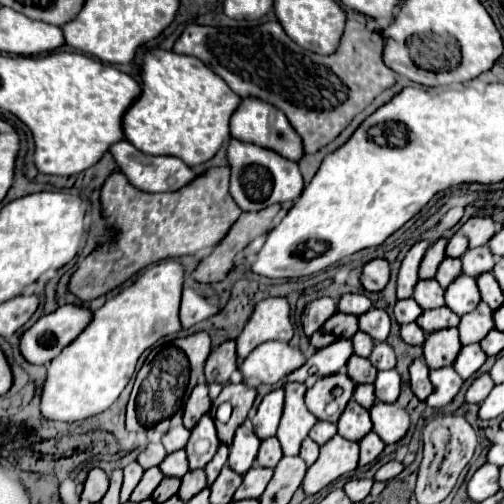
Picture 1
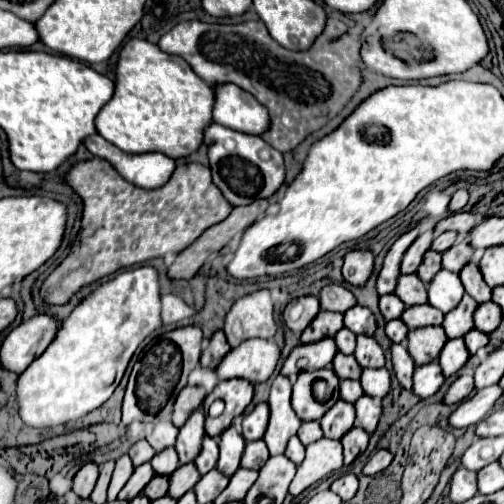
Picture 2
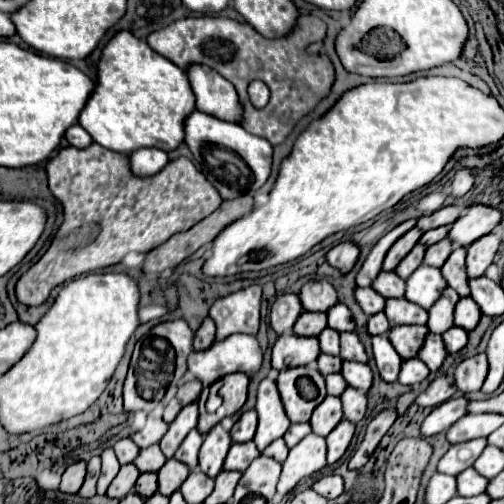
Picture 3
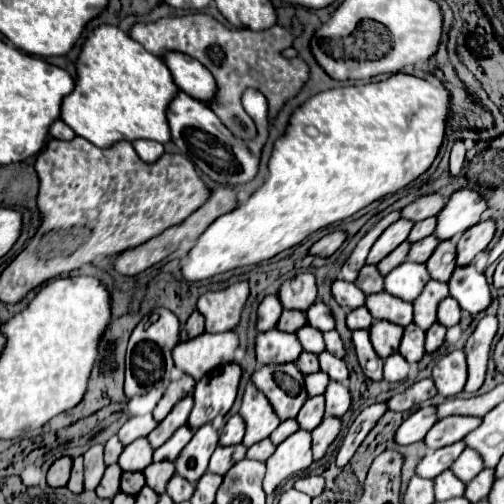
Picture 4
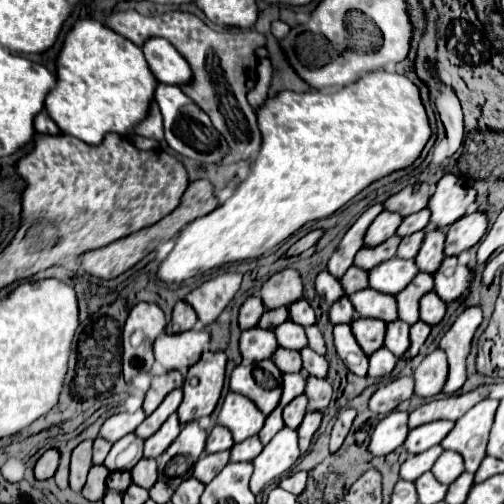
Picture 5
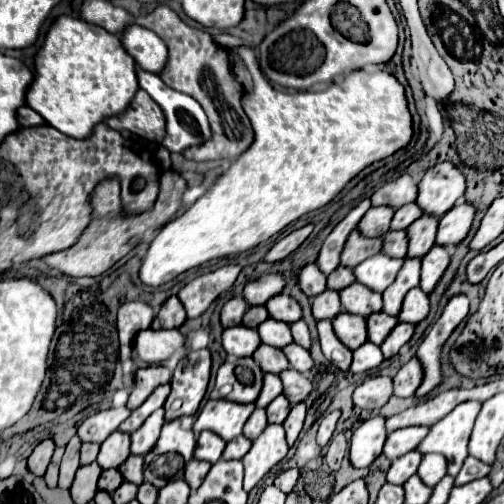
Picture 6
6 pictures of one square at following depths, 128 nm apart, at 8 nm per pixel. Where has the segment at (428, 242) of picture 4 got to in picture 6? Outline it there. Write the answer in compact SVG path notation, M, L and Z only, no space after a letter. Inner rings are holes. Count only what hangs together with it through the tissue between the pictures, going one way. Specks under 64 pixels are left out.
M388 230L388 232L382 236L382 252L384 252L386 256L404 258L404 256L406 256L406 248L408 248L406 232Z

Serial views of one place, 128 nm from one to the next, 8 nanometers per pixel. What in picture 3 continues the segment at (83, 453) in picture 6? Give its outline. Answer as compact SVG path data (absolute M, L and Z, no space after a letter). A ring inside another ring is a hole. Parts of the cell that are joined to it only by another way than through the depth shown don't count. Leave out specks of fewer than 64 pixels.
M122 438L118 440L114 446L114 452L116 452L116 458L120 460L120 464L126 464L126 462L132 462L134 456L138 456L138 446L134 446L134 442L130 438Z

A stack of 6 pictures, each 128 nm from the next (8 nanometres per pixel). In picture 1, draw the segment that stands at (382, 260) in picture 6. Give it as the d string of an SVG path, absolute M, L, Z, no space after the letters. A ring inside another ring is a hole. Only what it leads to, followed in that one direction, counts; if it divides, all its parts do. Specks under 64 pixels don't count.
M460 274L446 288L446 306L460 316L474 310L478 302L480 302L480 292L476 280L470 276Z

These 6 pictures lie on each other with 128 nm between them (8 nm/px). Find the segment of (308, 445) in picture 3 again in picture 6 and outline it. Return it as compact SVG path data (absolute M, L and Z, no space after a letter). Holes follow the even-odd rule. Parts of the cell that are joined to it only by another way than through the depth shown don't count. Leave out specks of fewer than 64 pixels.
M268 424L264 434L252 440L248 454L242 458L244 464L244 490L250 492L264 474L278 464L288 452L288 444L284 438L284 428L278 424Z

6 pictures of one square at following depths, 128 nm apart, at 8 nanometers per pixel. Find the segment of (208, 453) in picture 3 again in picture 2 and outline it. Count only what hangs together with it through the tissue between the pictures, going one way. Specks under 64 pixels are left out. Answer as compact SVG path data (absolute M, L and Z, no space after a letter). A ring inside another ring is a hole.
M226 428L220 436L218 436L218 448L220 448L220 456L216 462L216 470L224 472L224 476L232 476L238 470L240 464L240 456L244 450L244 438L236 428Z

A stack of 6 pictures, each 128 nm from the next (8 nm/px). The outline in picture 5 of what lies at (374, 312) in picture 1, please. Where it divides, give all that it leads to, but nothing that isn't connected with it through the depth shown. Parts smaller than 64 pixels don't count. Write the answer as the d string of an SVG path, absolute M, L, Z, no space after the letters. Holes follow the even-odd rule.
M296 300L288 306L288 312L290 312L290 320L300 324L300 326L310 326L316 322L316 316L314 316L314 310L312 306L306 302L306 300Z

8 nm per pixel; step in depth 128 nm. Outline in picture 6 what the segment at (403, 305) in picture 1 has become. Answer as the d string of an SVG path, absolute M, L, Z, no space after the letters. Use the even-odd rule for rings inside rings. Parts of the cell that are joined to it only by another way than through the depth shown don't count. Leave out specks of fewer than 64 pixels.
M306 264L298 272L298 284L300 284L300 290L312 298L326 290L326 276L318 270L316 264Z

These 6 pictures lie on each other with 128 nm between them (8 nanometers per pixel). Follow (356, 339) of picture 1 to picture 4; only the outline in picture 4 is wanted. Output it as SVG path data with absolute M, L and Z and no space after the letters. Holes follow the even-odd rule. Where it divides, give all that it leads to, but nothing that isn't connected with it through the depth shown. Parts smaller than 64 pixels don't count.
M304 326L300 328L300 332L296 332L296 338L300 340L300 346L308 352L322 352L324 350L324 340L322 340L322 332L312 328L312 326Z

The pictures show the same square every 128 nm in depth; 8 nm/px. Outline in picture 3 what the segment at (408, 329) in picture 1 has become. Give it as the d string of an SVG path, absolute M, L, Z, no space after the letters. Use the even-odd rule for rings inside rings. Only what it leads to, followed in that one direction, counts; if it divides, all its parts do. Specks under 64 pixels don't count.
M378 312L366 320L366 330L368 330L368 334L386 334L390 330L390 324L388 324L386 316L382 312Z

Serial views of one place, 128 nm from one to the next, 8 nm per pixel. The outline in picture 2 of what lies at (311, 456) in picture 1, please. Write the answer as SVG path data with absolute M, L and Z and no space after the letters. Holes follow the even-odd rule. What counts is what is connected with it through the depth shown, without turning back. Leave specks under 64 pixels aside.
M292 436L292 440L288 440L288 446L284 448L284 454L294 462L300 464L304 458L304 446L300 444L300 440L296 436Z

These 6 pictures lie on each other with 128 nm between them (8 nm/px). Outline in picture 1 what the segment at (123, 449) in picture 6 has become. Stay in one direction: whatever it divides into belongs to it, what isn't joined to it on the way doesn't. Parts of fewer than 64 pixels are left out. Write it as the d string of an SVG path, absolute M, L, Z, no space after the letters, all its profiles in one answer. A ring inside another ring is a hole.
M176 450L172 454L168 454L162 464L160 470L164 476L174 476L174 478L182 478L190 468L188 468L188 460L186 460L186 452L184 450Z

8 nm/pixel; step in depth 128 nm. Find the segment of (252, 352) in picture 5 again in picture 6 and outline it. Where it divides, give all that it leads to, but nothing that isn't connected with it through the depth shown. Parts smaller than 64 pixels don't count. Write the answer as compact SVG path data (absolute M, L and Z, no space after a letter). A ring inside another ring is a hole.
M232 326L222 332L222 348L226 350L228 356L234 356L234 358L252 356L252 352L258 348L258 344L260 344L258 332L252 328Z

